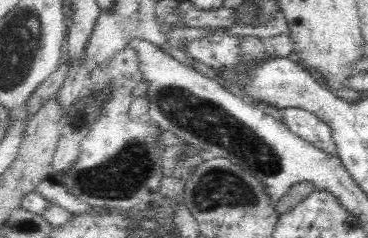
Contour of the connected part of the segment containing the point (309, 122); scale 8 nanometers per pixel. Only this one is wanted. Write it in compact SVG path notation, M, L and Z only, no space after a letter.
M296 107L284 108L281 112L282 123L293 134L321 149L326 154L333 154L332 156L338 157L336 155L337 148L332 146L331 130L320 118L302 108Z

